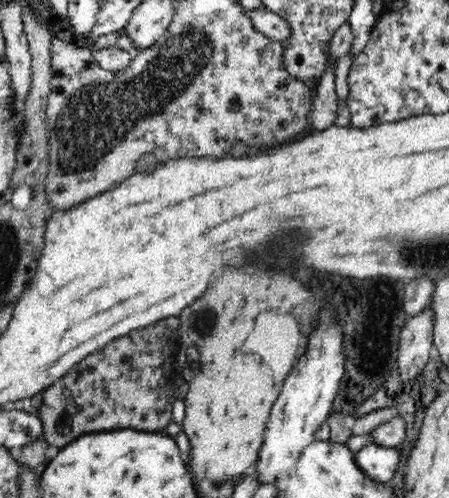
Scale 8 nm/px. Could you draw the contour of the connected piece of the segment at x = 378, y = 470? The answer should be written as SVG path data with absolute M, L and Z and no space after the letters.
M371 444L354 453L358 463L372 479L388 482L394 478L402 462L401 447Z

